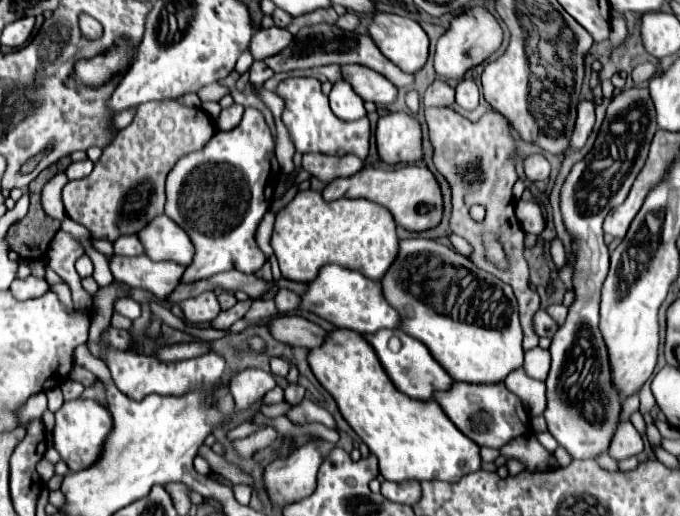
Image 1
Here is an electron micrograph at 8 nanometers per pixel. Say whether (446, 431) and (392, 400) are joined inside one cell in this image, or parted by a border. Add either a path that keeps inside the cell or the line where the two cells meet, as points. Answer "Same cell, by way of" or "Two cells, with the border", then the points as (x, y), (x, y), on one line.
Same cell, by way of (427, 431), (408, 427)

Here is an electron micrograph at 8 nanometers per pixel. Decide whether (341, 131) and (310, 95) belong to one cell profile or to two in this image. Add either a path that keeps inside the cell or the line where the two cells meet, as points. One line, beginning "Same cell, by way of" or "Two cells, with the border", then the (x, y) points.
Same cell, by way of (325, 112)

